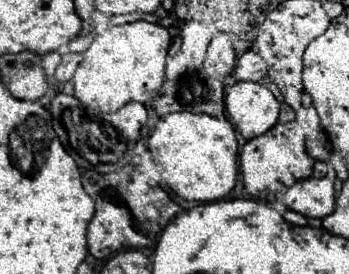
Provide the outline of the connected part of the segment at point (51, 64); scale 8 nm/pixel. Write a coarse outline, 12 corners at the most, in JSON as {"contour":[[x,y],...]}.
{"contour":[[51,51],[43,55],[41,67],[49,85],[53,87],[55,69],[61,63],[61,53]]}

